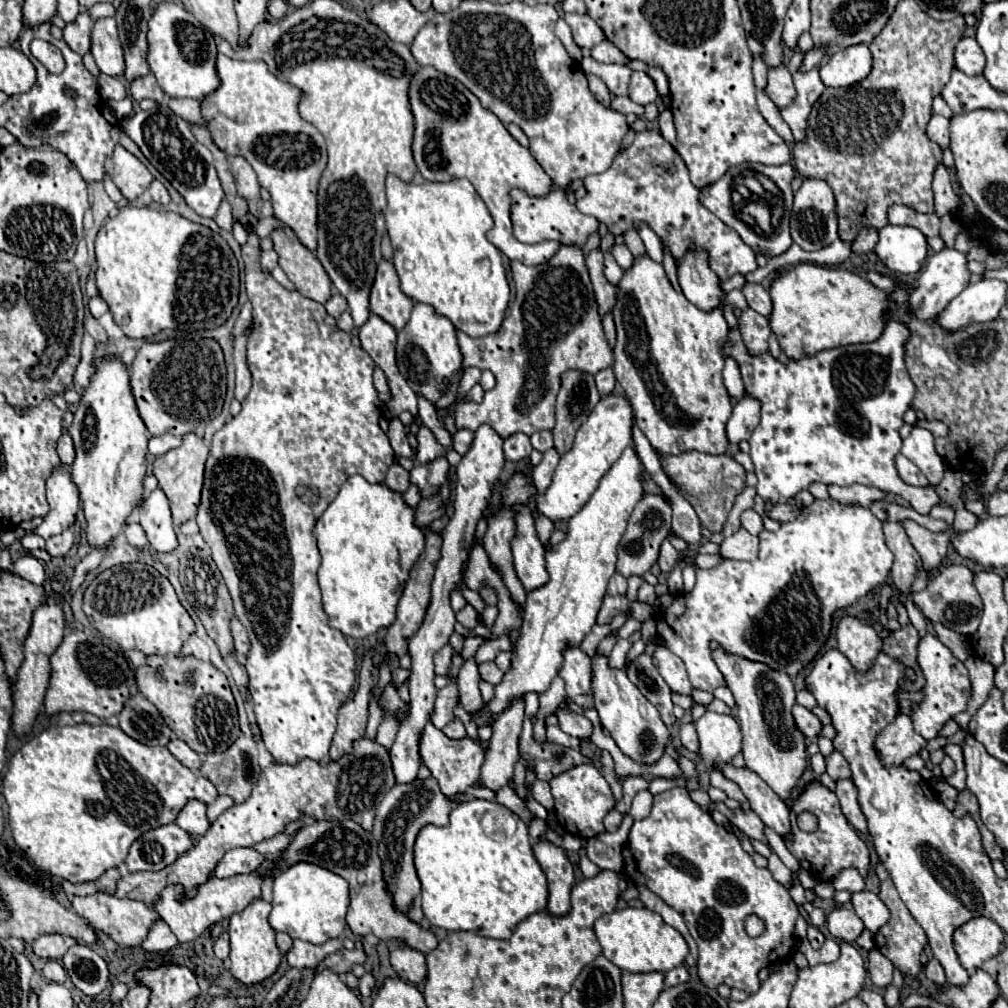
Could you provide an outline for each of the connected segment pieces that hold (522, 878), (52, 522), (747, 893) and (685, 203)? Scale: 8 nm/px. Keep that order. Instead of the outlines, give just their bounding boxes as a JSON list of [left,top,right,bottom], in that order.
[[415,799,549,939],[37,465,79,539],[623,787,799,995],[575,129,757,281]]

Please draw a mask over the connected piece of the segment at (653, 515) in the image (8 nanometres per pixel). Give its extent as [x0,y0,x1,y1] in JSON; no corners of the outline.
[617,495,671,577]

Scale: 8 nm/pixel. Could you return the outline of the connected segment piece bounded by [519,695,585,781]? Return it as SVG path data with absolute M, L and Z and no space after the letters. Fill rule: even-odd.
M529 695L529 699L525 701L525 719L521 733L523 737L519 737L519 757L535 773L537 779L551 781L553 777L565 773L569 767L585 763L585 757L571 747L555 745L551 741L543 741L543 743L535 741L531 717L535 715L537 707L539 707L537 695Z

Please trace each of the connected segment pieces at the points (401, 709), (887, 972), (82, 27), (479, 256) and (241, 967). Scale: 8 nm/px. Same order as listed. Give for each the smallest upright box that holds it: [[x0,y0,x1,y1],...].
[[379,683,409,717],[869,949,893,987],[63,11,93,55],[385,175,509,337],[229,899,281,985]]

